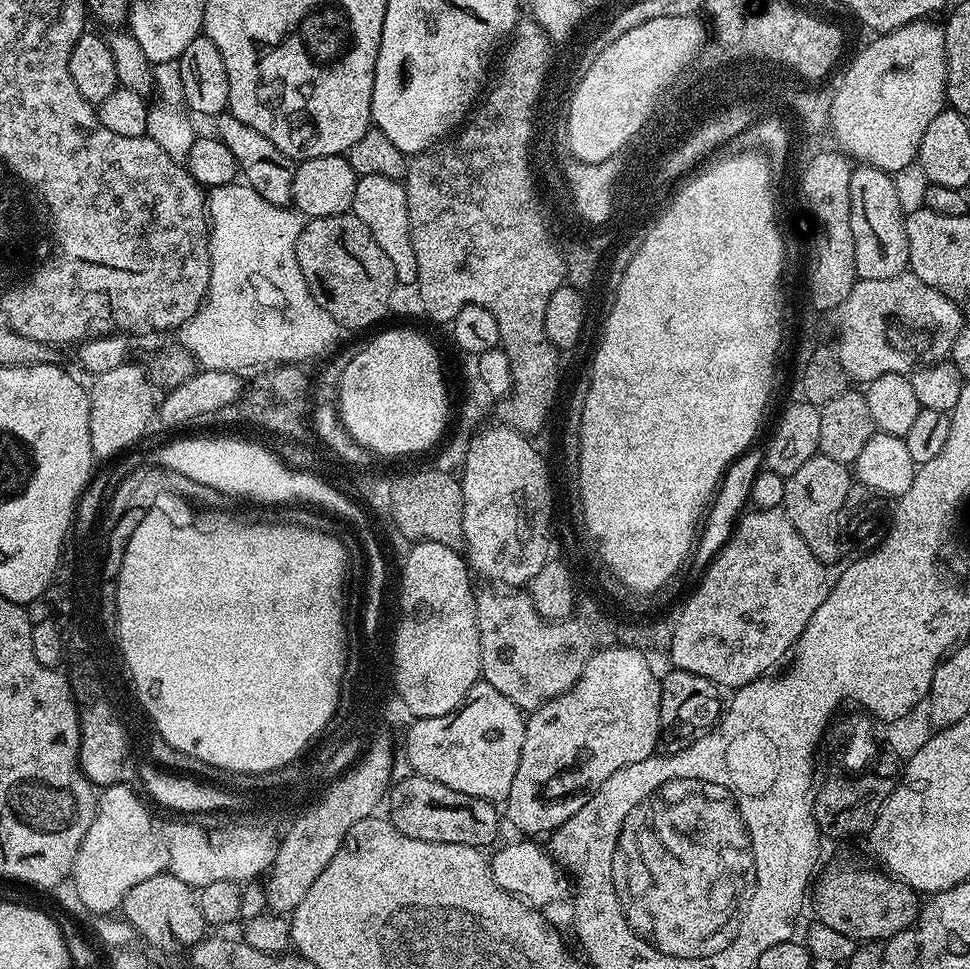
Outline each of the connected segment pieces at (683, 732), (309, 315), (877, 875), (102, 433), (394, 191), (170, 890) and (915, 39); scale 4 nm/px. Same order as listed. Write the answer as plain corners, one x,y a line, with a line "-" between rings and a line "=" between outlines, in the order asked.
677,668
675,670
669,671
669,676
666,675
661,679
660,682
660,742
658,745
659,751
661,753
667,754
669,752
681,752
686,750
686,746
690,746
694,742
698,742
698,738
702,738
711,728
715,728
721,715
722,715
722,700
720,704
720,695
722,695
721,689
714,682
710,682
706,678
702,678
698,674
690,674
686,670
=
237,182
211,189
206,196
206,207
210,229
208,234
210,286
200,309
178,330
178,336
180,336
180,340
178,340
179,347
191,354
195,363
204,370
221,370
220,354
225,354
228,359
232,360
231,364
228,364
229,371
237,374
243,373
243,368
256,368
259,364
292,364
295,360
312,360
315,356
326,355
335,346
336,339
342,335
342,329
334,318
330,318
330,314
326,314
326,310
322,306
318,306
318,302
314,298
314,294
310,294
310,286
298,266
296,243
305,226
301,213
291,207
283,208
282,206
274,206
274,202
266,202
266,198
262,198
262,194
254,191
247,182
=
832,868
824,877
821,875
814,884
816,897
810,900
811,907
816,907
815,919
857,942
883,942
913,927
920,919
921,893
887,872
872,868
852,868
849,872
=
125,362
114,366
114,370
106,370
99,373
95,377
96,380
87,389
88,394
88,409
90,410
90,446
92,447
93,457
97,461
108,460
111,456
120,458
125,455
144,435
148,432
148,427
151,426
152,420
154,424
154,417
158,412
158,396
152,393
154,384
149,377
149,373
139,368
133,362
=
382,174
359,177
354,186
354,202
350,211
366,225
366,230
370,230
370,234
374,234
374,242
378,242
378,246
382,246
386,258
390,258
390,262
394,262
394,274
397,281
401,285
415,285
418,274
418,258
414,258
414,242
410,238
410,214
406,206
406,190
403,183
394,178
386,178
=
161,874
146,878
146,882
138,882
138,886
126,894
122,916
139,935
141,932
154,947
164,952
187,953
206,936
197,889
171,874
=
931,19
912,20
906,26
902,26
893,32
885,32
875,37
873,44
868,44
856,57
852,60
852,65
844,68
846,79
844,79
844,89
838,90
838,98
836,100
836,132
840,136
839,147
853,161
862,164
873,164
876,168
881,168
883,172
895,173
902,170
902,166
910,166
917,163
920,155
920,147
922,146
922,134
926,134
926,130
930,127
930,122
934,122
934,118
938,118
938,114
943,112
946,107
946,89
948,87
948,53
944,50
944,29
938,23

